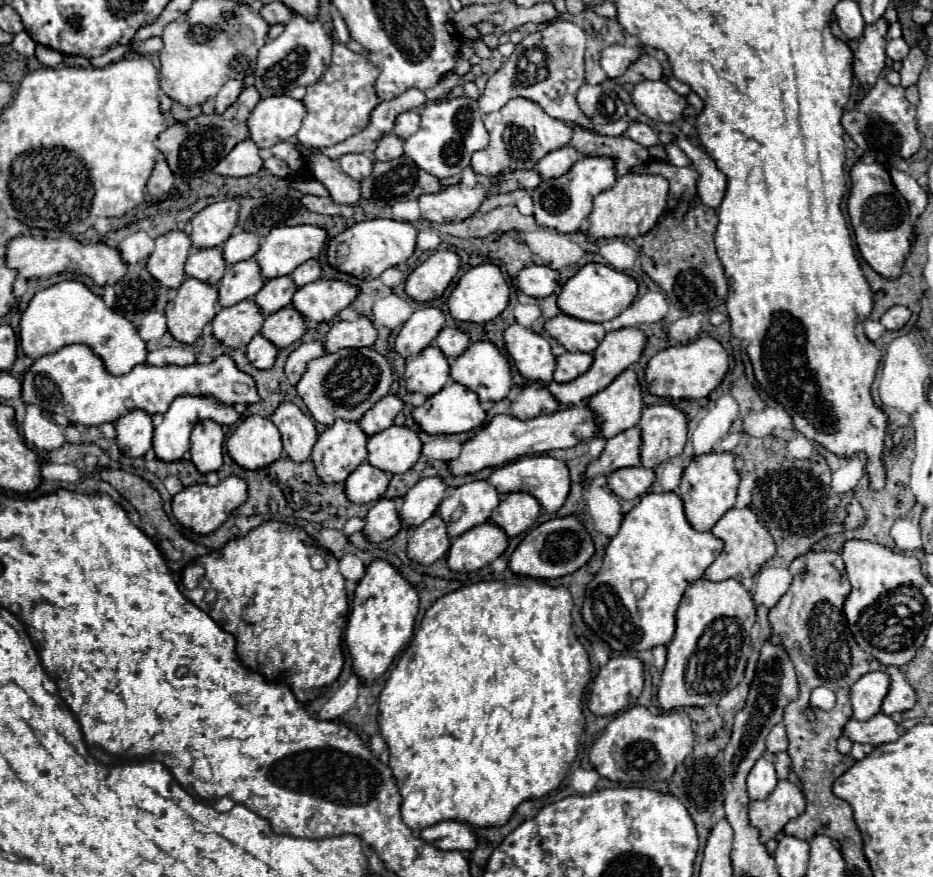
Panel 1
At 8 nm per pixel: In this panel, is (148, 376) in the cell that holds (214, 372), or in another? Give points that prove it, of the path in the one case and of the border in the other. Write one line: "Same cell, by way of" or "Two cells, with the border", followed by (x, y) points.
Same cell, by way of (181, 380)

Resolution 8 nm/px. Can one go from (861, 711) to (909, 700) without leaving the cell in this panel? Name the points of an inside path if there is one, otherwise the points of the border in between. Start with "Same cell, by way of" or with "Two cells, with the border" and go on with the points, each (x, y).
Two cells, with the border (881, 712), (883, 699), (884, 696), (887, 695), (890, 683), (888, 675), (884, 674), (884, 671), (882, 669)

